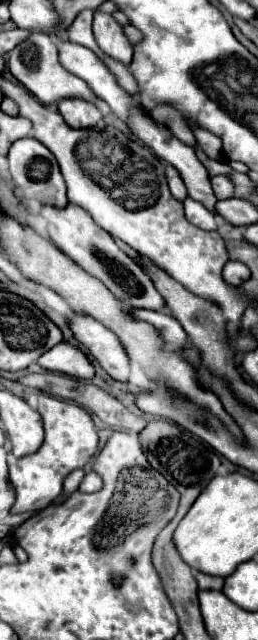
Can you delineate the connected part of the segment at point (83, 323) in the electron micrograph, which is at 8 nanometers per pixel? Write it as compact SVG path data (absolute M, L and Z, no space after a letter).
M77 314L71 320L71 330L75 338L89 350L89 354L99 362L99 366L117 382L127 382L129 358L119 342L119 338L97 320Z

